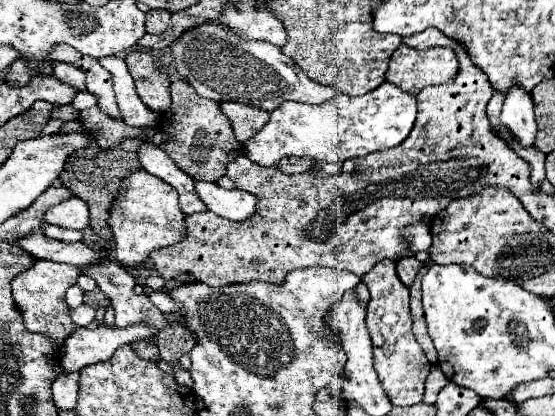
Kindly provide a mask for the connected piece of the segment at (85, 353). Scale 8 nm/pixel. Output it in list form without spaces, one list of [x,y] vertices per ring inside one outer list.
[[[100,306],[100,308],[96,308],[96,320],[100,322],[100,326],[96,330],[78,328],[72,336],[68,336],[64,340],[64,344],[60,348],[60,362],[62,362],[62,366],[64,366],[66,372],[80,372],[84,366],[110,360],[112,354],[116,352],[116,348],[120,348],[124,344],[130,344],[134,340],[150,340],[150,338],[156,338],[156,328],[152,328],[146,322],[136,322],[136,324],[130,324],[126,328],[106,328],[102,324],[102,316],[104,316],[104,308]]]

